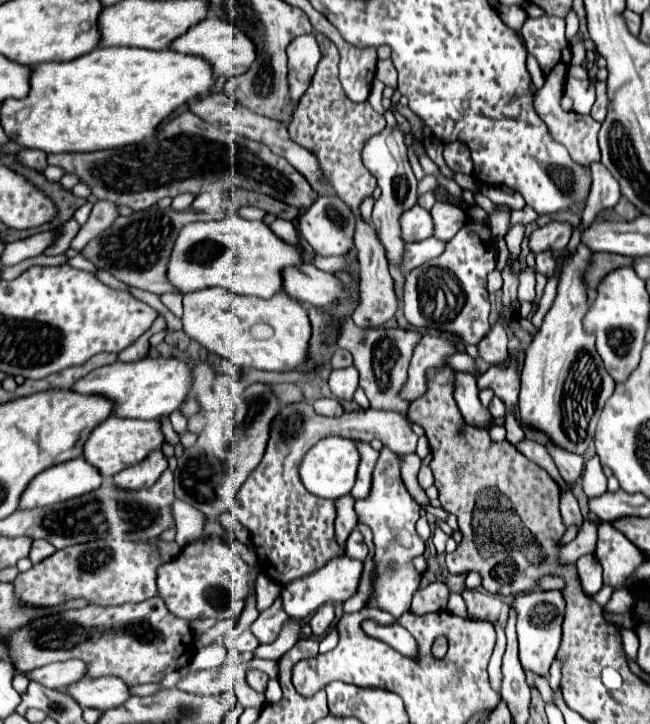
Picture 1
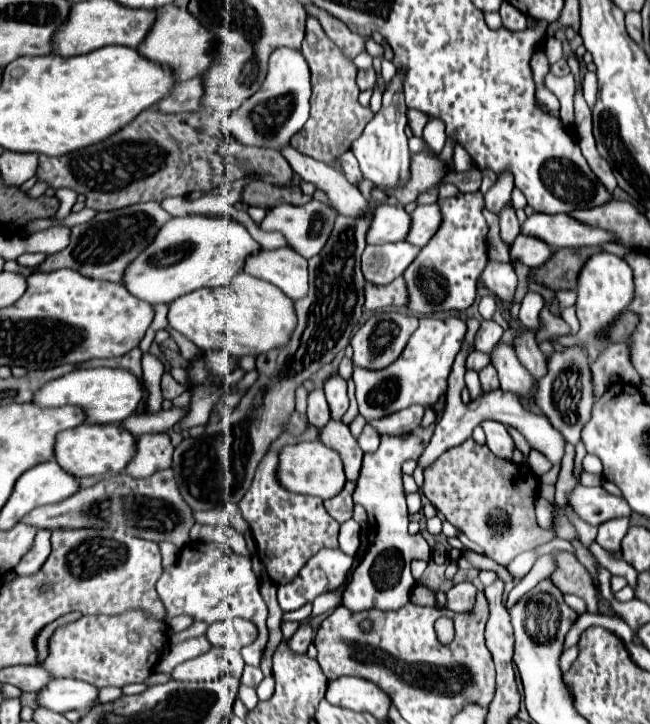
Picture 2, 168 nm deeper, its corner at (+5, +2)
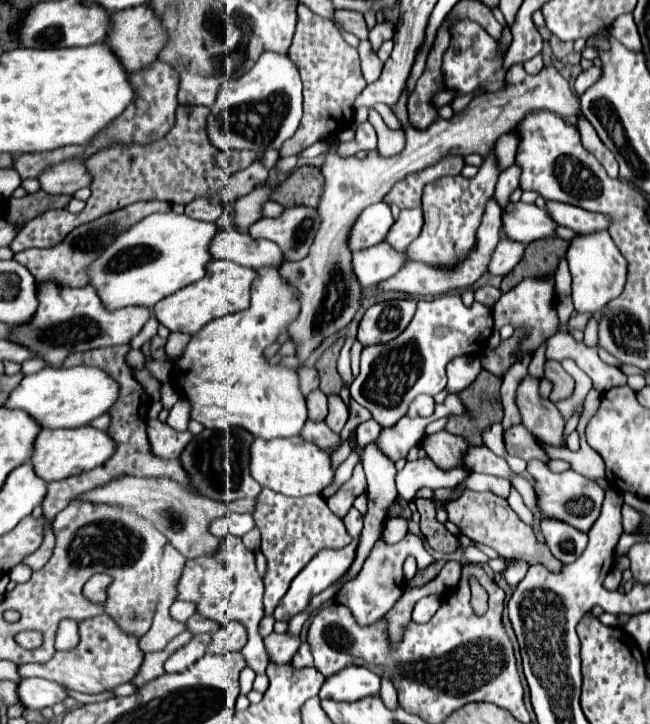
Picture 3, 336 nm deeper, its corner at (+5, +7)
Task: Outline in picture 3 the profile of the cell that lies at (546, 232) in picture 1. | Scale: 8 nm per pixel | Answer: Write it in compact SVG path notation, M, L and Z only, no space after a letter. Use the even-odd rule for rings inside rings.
M501 239L499 245L495 247L495 253L491 255L491 265L487 267L489 275L507 275L523 257L525 247L517 241Z

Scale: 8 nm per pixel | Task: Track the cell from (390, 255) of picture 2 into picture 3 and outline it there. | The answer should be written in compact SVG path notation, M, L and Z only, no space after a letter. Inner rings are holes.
M379 243L353 253L353 273L359 285L373 287L393 277L405 263L405 253L391 249L387 243Z

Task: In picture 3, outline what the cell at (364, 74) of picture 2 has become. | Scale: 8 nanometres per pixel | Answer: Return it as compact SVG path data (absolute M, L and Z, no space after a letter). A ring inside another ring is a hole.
M385 21L377 23L370 31L368 40L371 43L373 53L377 53L382 43L392 39L397 23Z

